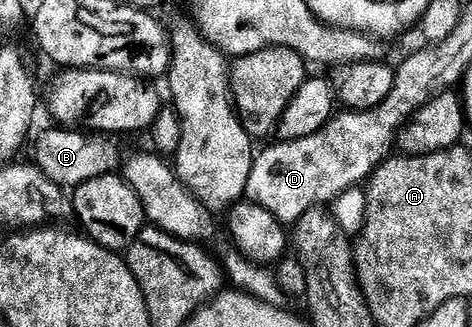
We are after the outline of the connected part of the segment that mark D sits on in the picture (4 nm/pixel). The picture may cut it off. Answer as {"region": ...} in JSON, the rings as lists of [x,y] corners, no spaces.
{"region":[[[338,113],[308,137],[276,141],[255,154],[245,198],[267,209],[281,223],[292,225],[316,204],[329,204],[347,188],[365,182],[387,158],[390,143],[403,125],[400,119],[350,119]]]}

